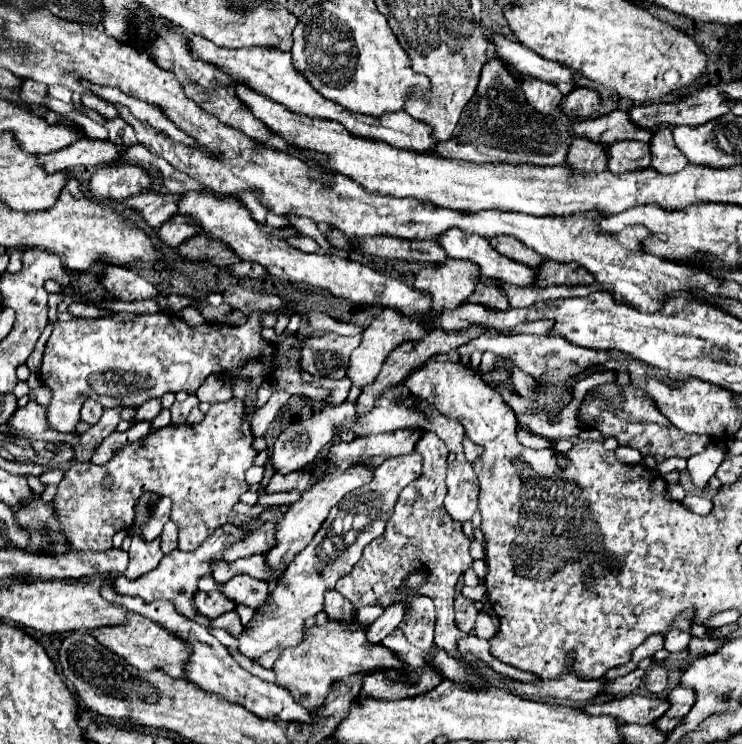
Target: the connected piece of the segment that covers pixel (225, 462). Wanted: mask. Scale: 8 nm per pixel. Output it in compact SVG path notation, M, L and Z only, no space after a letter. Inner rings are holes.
M232 398L228 402L218 402L210 406L206 418L196 426L168 426L150 432L138 442L126 444L114 452L110 462L98 467L87 467L87 462L76 463L65 471L62 482L58 484L58 492L54 496L54 506L58 510L58 518L62 522L62 534L74 544L74 550L108 550L112 548L112 536L118 530L128 530L134 518L134 504L142 492L156 492L158 496L168 496L172 500L172 520L180 526L178 548L196 550L202 542L222 524L238 524L246 528L246 516L238 516L232 512L232 506L238 502L240 494L248 490L244 480L244 472L250 468L256 452L252 450L252 432L250 422L242 418L242 402ZM114 476L114 488L110 492L100 492L100 480Z

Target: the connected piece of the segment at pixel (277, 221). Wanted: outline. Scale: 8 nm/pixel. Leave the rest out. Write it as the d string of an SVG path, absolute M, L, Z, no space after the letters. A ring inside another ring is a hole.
M268 208L268 216L266 216L266 226L272 228L272 230L284 230L290 226L288 222L290 214L274 214L270 208Z

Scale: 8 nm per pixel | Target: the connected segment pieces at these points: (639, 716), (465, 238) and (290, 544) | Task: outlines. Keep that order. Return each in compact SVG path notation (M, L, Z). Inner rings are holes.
M624 696L614 698L610 702L602 704L586 704L582 710L588 714L600 714L600 716L612 716L626 724L652 724L658 716L662 716L668 708L666 700L656 698L644 698L644 696Z
M450 228L442 236L436 236L434 240L442 248L446 248L448 256L476 262L480 266L482 276L486 278L496 278L514 286L532 286L534 282L532 268L498 254L482 236L462 232L460 228Z
M350 468L350 472L334 472L334 476L326 476L326 480L318 480L306 494L300 496L298 502L290 504L290 510L282 516L282 520L280 520L280 524L276 528L276 544L264 556L264 562L266 562L268 570L272 570L272 572L286 570L288 564L310 544L310 540L318 532L320 524L324 524L328 512L348 492L352 492L354 488L360 488L362 484L366 484L366 480L370 476L372 476L372 470L368 470L368 468Z

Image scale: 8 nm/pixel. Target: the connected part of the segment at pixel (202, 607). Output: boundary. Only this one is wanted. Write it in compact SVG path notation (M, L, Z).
M214 590L214 592L196 592L194 594L194 606L196 606L196 610L202 616L206 616L210 620L214 620L220 614L230 612L230 610L236 608L236 604L230 598L222 596L220 590Z

